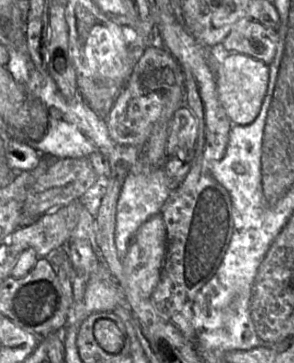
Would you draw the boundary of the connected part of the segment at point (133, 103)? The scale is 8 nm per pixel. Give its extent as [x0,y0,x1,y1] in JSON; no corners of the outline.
[107,45,185,148]

